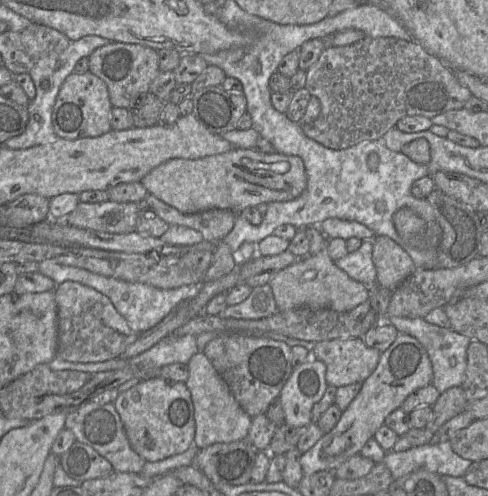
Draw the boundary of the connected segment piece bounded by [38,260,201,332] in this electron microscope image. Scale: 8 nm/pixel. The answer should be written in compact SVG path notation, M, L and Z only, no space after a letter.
M48 260L39 263L38 272L51 278L56 285L64 281L75 281L101 292L111 300L116 310L125 318L129 327L136 332L145 332L153 328L162 321L172 309L182 302L187 302L189 299L195 297L201 290L201 284L184 285L173 289L160 289L148 284L127 282L93 273L86 269L62 265Z

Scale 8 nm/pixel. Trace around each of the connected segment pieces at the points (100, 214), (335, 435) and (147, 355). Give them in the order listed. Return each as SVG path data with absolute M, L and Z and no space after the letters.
M80 202L64 219L69 225L109 233L129 233L136 230L138 203L135 202Z
M399 333L395 341L381 353L376 369L362 382L362 387L349 406L342 411L335 427L324 435L300 458L304 475L334 471L362 447L384 425L386 417L401 407L414 391L431 384L432 365L422 344L413 336Z
M171 334L128 361L129 366L163 367L173 363L187 365L197 352L196 336Z

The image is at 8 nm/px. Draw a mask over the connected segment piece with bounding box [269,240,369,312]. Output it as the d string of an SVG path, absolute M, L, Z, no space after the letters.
M328 240L316 255L307 255L277 272L269 281L269 285L272 288L278 311L310 307L349 312L369 299L369 287L350 278L331 259L328 254Z

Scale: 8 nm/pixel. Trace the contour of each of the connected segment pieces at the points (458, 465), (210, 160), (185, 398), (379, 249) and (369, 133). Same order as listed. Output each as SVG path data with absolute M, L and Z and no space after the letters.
M449 441L439 444L426 444L412 447L406 451L386 453L383 463L391 472L394 480L419 469L439 475L463 477L470 460L458 456Z
M234 148L200 159L168 160L151 170L140 182L148 193L185 214L211 209L240 213L261 203L294 200L306 188L307 175L299 156Z
M161 377L142 379L121 392L114 401L132 449L147 462L156 462L185 452L194 441L195 419L191 393L184 382L170 382Z
M375 235L372 241L377 284L393 292L416 270L415 264L408 253L388 236Z
M365 37L351 45L327 46L306 72L305 89L319 99L321 112L313 122L301 123L303 133L333 150L343 150L363 141L379 140L406 116L425 116L431 119L450 110L462 109L472 96L446 63L414 40Z

